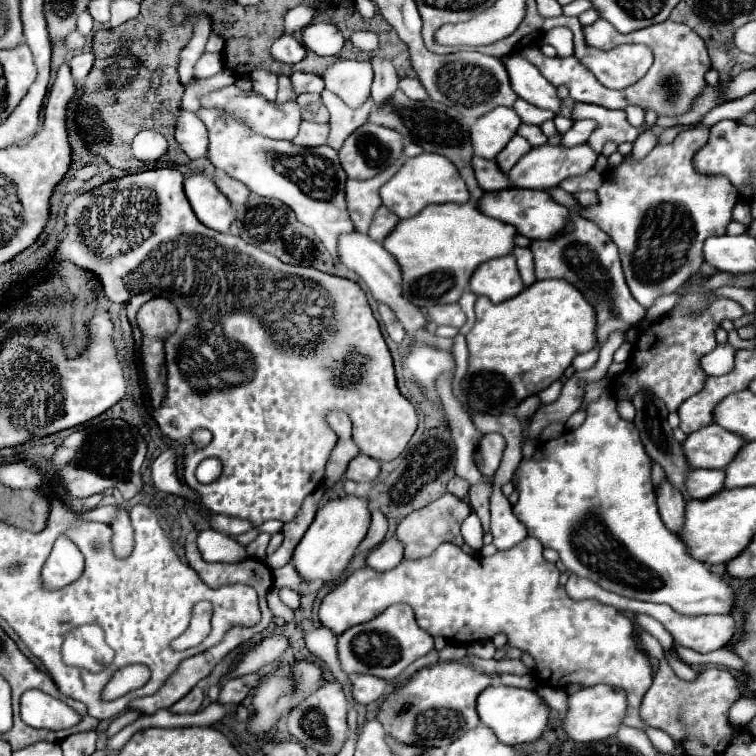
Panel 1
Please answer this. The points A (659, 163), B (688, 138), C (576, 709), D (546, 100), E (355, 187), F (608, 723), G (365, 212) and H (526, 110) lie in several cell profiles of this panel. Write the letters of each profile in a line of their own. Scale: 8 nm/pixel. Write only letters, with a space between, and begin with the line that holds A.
A B
C F
D
E G
H

